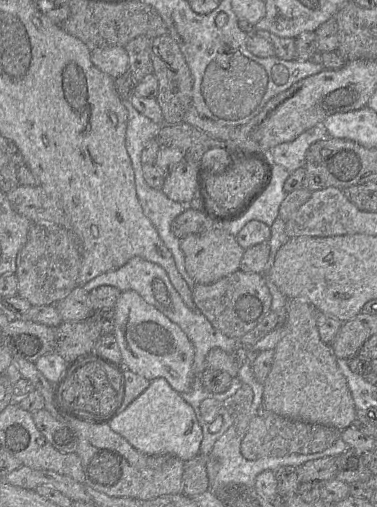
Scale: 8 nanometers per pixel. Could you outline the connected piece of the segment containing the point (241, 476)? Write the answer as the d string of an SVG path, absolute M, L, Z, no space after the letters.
M232 425L219 439L217 439L209 456L205 456L209 489L220 489L234 484L241 484L247 487L255 487L255 479L257 475L263 471L274 471L277 468L284 466L300 467L307 461L313 461L329 456L338 457L348 449L347 445L340 437L334 442L332 446L319 453L309 455L292 454L285 457L247 460L242 456L240 452L240 445L244 436L245 434L238 432L235 426Z

